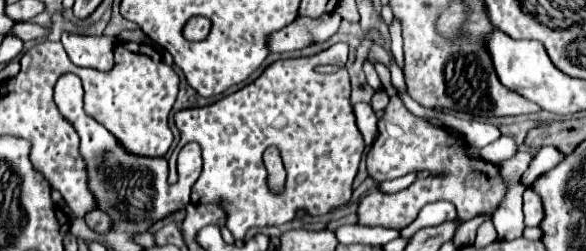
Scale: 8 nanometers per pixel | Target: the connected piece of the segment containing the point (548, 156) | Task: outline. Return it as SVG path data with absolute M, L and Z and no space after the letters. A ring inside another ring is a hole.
M545 145L545 147L541 147L541 149L537 151L535 159L529 163L529 169L527 169L527 171L523 173L523 177L521 177L523 185L529 185L539 173L551 171L551 169L557 167L563 159L565 159L565 155L563 155L557 147L553 147L553 145Z

